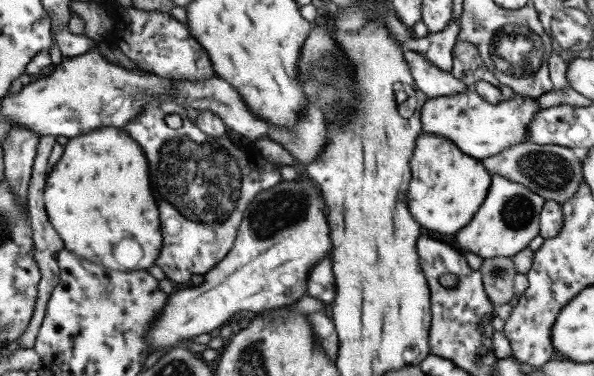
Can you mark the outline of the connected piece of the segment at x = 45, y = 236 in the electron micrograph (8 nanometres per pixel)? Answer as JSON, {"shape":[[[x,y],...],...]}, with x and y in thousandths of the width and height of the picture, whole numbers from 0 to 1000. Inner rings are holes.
{"shape":[[[79,359],[67,367],[67,383],[64,388],[66,399],[57,436],[57,455],[56,463],[52,463],[52,484],[49,484],[47,561],[54,574],[52,596],[57,612],[56,633],[59,641],[59,686],[69,710],[71,742],[69,753],[66,753],[66,790],[62,811],[59,814],[59,838],[56,840],[49,875],[42,880],[42,888],[39,888],[30,907],[35,928],[59,923],[66,880],[77,846],[81,806],[86,801],[86,787],[89,785],[89,774],[93,774],[93,763],[96,763],[99,758],[99,747],[103,747],[104,723],[98,681],[99,673],[109,662],[109,644],[103,638],[99,617],[93,612],[93,604],[82,580],[74,524],[77,484],[82,465],[84,415],[88,412],[88,399],[94,383],[94,362]]]}

